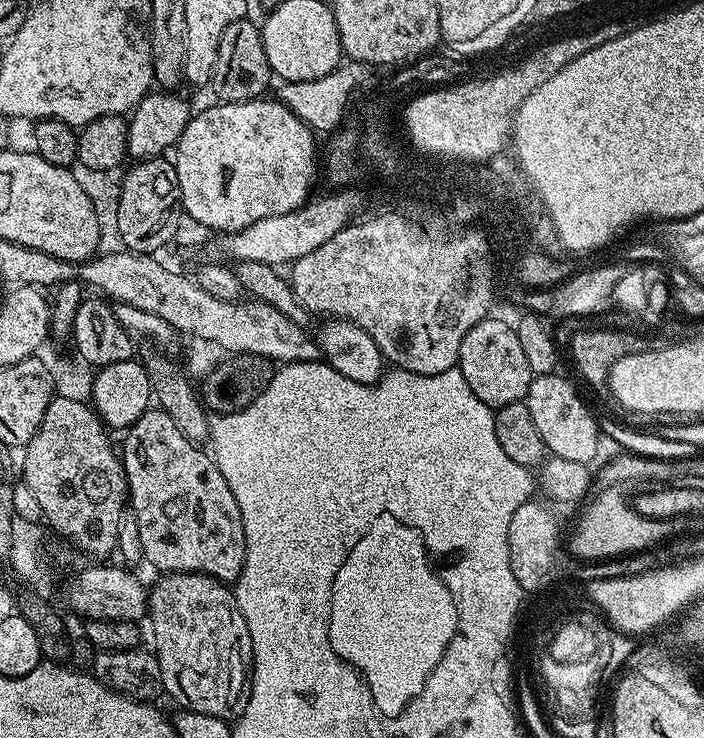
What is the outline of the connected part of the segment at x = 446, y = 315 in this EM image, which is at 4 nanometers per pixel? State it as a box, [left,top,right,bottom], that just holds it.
[290,210,494,376]

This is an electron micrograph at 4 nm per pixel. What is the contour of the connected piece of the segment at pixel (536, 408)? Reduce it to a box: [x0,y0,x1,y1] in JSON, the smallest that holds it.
[526,374,601,465]

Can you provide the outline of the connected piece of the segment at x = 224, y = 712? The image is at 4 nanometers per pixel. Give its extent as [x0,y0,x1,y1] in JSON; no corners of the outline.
[146,572,252,721]

